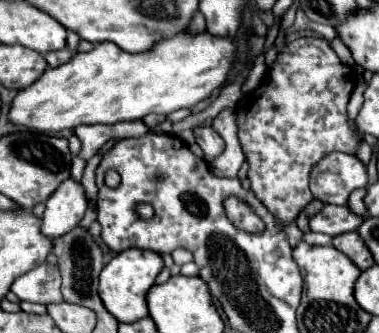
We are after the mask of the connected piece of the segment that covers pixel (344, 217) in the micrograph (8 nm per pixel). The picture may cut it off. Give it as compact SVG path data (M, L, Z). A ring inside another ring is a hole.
M325 204L325 208L309 220L309 228L311 228L311 232L339 236L349 230L357 230L361 226L361 222L363 220L359 216L355 216L353 212L349 212L347 206Z

